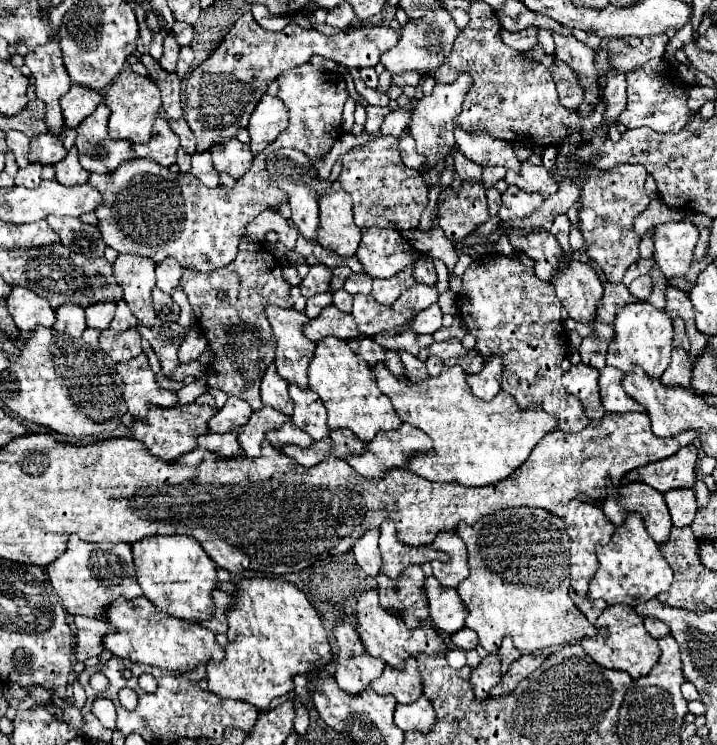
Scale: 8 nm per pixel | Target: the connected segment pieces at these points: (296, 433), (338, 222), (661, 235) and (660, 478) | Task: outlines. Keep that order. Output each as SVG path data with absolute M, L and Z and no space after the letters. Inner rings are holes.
M294 423L282 425L278 433L266 433L266 439L276 449L282 449L284 445L298 445L302 449L308 449L314 443L314 439L308 433L304 433L302 429L298 429Z
M324 189L318 195L320 235L318 243L342 257L352 257L360 245L360 229L354 225L350 195L340 189Z
M662 223L654 229L654 259L666 277L680 277L692 265L692 251L698 241L698 227L680 223Z
M686 445L674 457L668 457L658 463L650 463L650 465L644 465L642 469L634 469L634 471L626 473L622 483L628 485L634 481L640 481L640 483L654 487L660 493L666 493L670 489L694 487L696 457L698 457L696 447Z

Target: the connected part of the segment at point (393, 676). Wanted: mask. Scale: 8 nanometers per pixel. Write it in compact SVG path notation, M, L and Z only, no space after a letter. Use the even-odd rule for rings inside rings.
M406 661L406 669L386 667L382 677L370 685L380 695L394 695L398 703L410 705L422 697L422 677L416 661Z

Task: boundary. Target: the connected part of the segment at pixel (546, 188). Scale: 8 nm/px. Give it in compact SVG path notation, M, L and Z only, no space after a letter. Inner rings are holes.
M522 163L522 173L514 175L514 171L508 170L504 181L508 185L516 185L524 191L534 191L540 195L552 195L558 191L558 181L550 175L546 167L536 167L530 163Z

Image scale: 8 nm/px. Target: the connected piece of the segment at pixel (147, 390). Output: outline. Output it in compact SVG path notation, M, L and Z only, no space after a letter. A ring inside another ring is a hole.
M144 353L130 359L128 363L118 363L118 373L124 379L124 401L134 419L146 421L150 407L170 409L178 405L176 391L162 389L156 383Z

